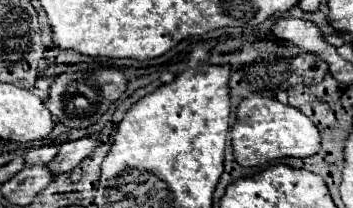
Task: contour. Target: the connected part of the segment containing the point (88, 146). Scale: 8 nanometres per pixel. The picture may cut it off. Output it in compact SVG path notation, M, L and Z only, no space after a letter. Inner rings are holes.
M81 138L81 140L61 144L59 154L47 164L47 170L53 176L65 174L65 172L73 170L83 158L87 158L95 150L95 146L97 146L97 142L93 138Z

